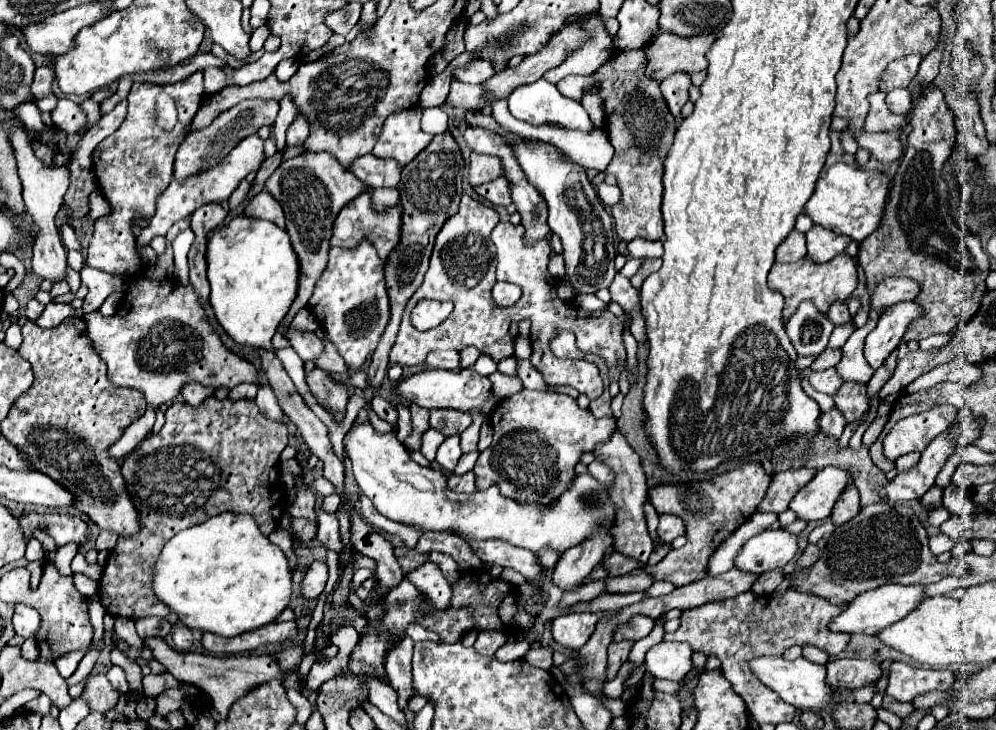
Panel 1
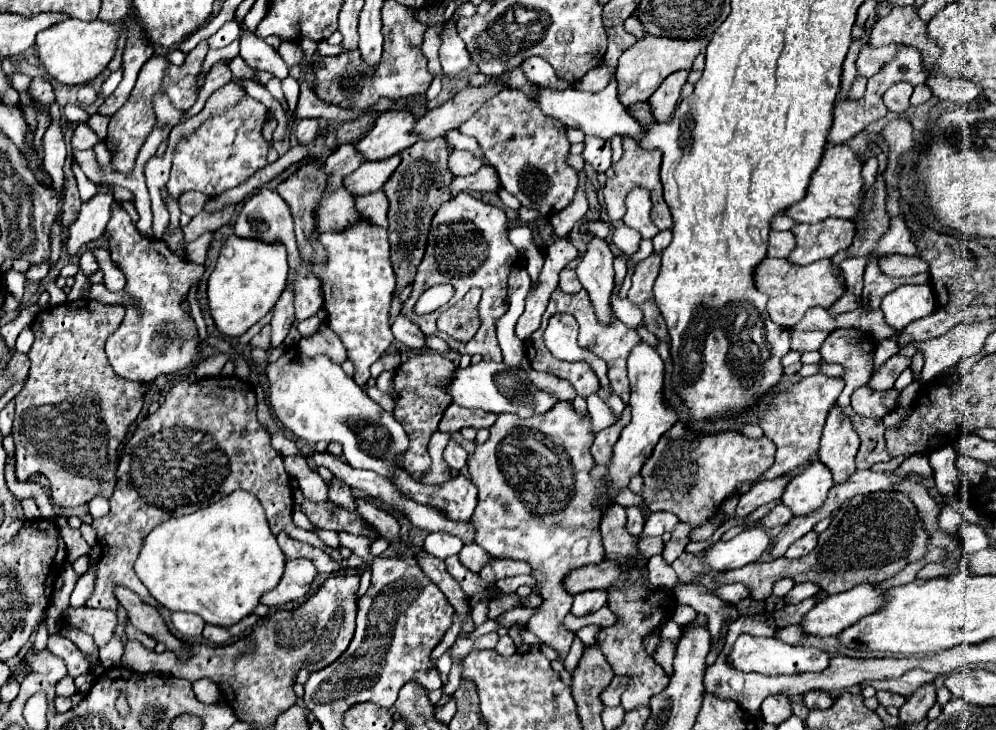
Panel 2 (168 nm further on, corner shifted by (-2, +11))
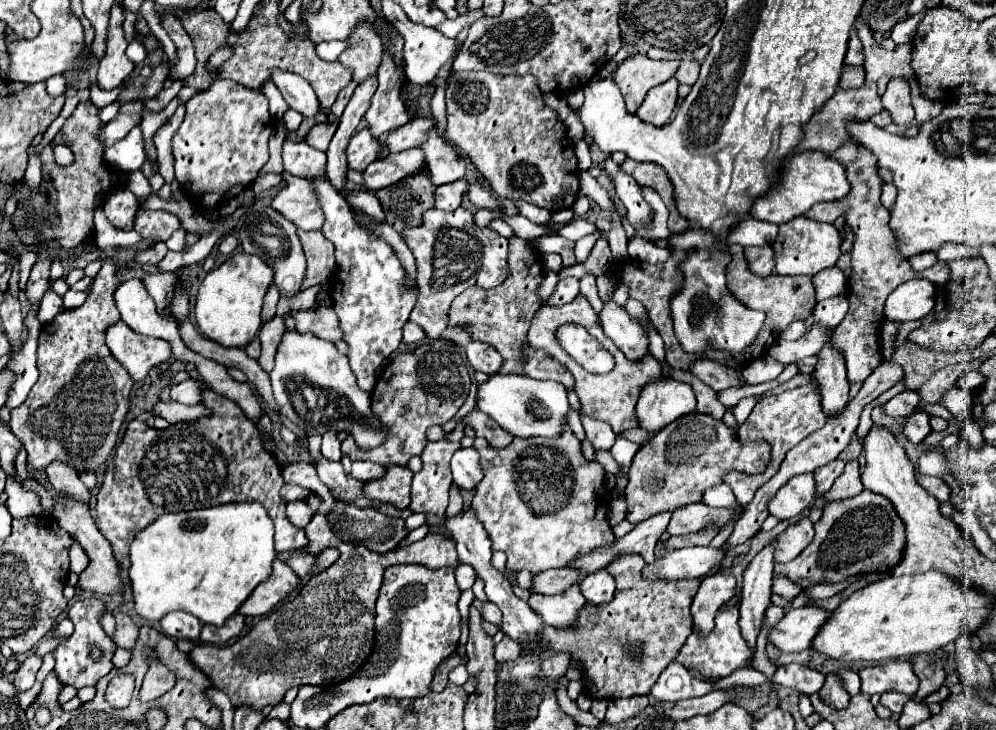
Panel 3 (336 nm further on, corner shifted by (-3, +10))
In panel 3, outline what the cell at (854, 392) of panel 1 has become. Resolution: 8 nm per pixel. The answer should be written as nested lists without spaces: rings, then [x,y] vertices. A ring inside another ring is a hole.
[[[903,391],[883,405],[883,411],[891,417],[909,417],[921,401],[917,391]]]

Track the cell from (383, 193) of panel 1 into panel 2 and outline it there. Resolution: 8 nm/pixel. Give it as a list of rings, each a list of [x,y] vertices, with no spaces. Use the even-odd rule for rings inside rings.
[[[376,190],[376,192],[366,194],[366,196],[354,196],[354,202],[356,202],[356,210],[360,210],[360,214],[368,222],[384,226],[384,228],[388,226],[388,220],[386,220],[388,198],[382,190]]]

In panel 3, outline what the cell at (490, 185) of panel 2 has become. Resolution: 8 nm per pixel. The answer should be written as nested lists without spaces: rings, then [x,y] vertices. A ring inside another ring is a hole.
[[[457,179],[453,183],[439,185],[435,191],[435,207],[443,209],[443,211],[455,211],[461,205],[467,185],[469,185],[467,179]]]

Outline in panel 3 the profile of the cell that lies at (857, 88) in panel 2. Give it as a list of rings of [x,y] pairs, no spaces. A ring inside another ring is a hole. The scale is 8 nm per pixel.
[[[843,65],[843,75],[841,75],[841,85],[843,89],[857,89],[865,81],[865,69],[863,67],[853,67],[853,65]]]

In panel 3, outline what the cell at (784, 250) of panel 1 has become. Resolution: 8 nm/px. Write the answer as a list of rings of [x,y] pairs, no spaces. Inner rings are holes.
[[[771,245],[763,247],[747,247],[745,249],[749,267],[753,267],[753,273],[757,275],[771,275],[775,269],[775,253]]]

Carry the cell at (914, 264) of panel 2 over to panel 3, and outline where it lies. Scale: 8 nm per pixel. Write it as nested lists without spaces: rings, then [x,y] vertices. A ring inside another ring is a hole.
[[[845,143],[839,151],[831,153],[847,167],[847,177],[851,183],[851,193],[845,201],[833,201],[833,203],[821,203],[813,207],[813,213],[809,217],[817,221],[833,223],[841,213],[847,217],[847,225],[855,231],[855,243],[853,243],[853,273],[849,277],[849,313],[837,325],[831,337],[831,347],[841,351],[845,357],[847,367],[847,381],[849,383],[863,383],[873,369],[881,363],[881,347],[877,331],[883,323],[883,303],[891,291],[895,291],[897,285],[909,281],[909,279],[925,278],[937,285],[947,283],[949,279],[949,267],[943,261],[937,261],[932,267],[917,273],[911,269],[909,261],[901,257],[897,249],[897,241],[893,239],[893,231],[889,227],[889,211],[879,203],[883,179],[877,173],[877,159],[869,149],[853,143]]]

